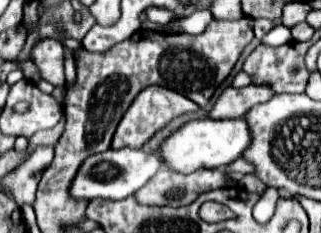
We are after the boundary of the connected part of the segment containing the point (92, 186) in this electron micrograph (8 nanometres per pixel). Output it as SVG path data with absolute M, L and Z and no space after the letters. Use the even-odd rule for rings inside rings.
M122 147L122 149L108 149L104 153L96 153L92 157L88 157L82 167L76 173L76 179L72 181L72 197L76 199L124 199L128 195L134 195L142 185L146 185L146 181L150 181L150 177L154 177L154 173L158 173L166 163L162 161L160 153L146 153L142 149L130 149L130 147Z

